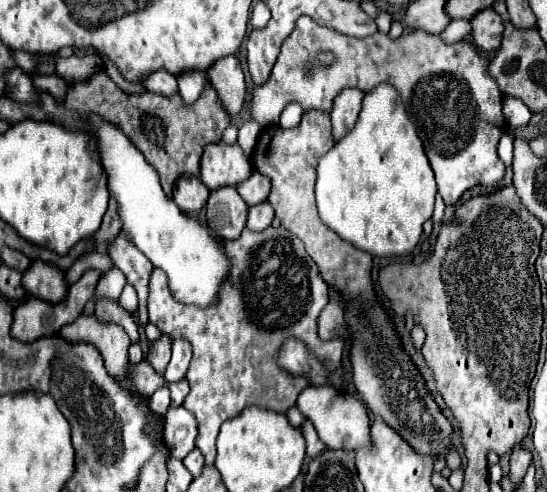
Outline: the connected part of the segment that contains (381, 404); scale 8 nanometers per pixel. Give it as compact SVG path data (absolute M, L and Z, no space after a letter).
M311 110L303 114L303 120L297 128L285 130L275 126L261 132L253 152L255 170L271 178L273 188L269 202L275 208L275 216L281 220L281 226L303 240L305 250L317 262L327 284L335 286L343 294L345 316L353 336L353 382L363 402L373 414L381 416L391 428L395 428L419 454L445 456L445 452L451 448L453 428L425 388L425 380L421 378L419 370L401 348L387 312L377 302L371 284L371 254L355 248L351 242L345 242L319 218L313 192L315 172L319 158L327 154L333 144L329 114Z

